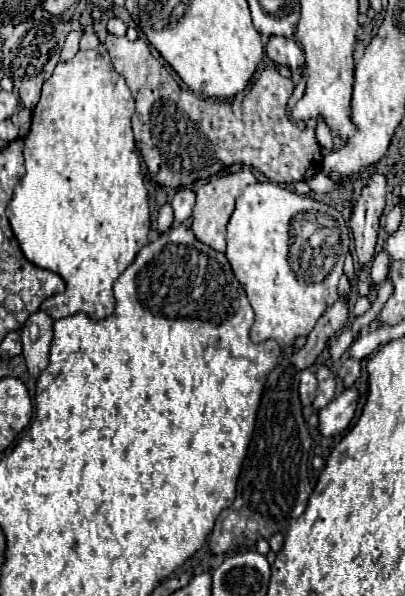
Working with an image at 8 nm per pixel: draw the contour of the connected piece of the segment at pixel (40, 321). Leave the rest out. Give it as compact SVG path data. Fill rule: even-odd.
M43 311L33 313L21 327L21 339L23 339L23 357L27 363L27 369L31 377L37 379L39 373L49 363L49 347L53 339L53 319L45 315Z

